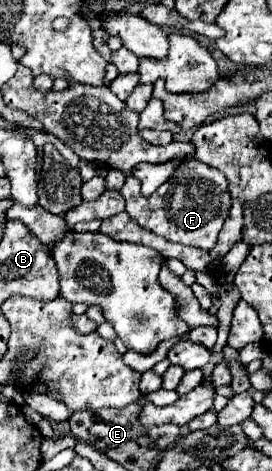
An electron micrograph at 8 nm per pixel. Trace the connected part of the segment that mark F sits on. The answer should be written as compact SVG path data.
M194 158L184 160L178 170L174 170L174 176L150 196L142 196L140 180L136 176L128 176L120 192L126 198L126 212L138 226L152 230L170 242L200 248L212 248L216 244L218 232L228 218L232 204L226 176L220 170Z

